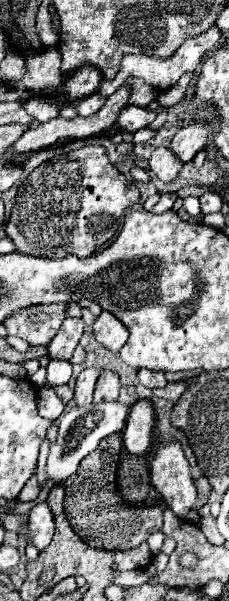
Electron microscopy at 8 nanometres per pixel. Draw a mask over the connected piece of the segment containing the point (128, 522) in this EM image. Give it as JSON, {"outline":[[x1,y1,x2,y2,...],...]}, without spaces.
{"outline":[[119,433,105,437,101,445,81,461,81,469,65,483,65,515,73,531,87,543,107,551,133,549,147,541,153,531,159,531,163,525,163,509,129,505,123,501,117,489,117,463,121,453]]}

